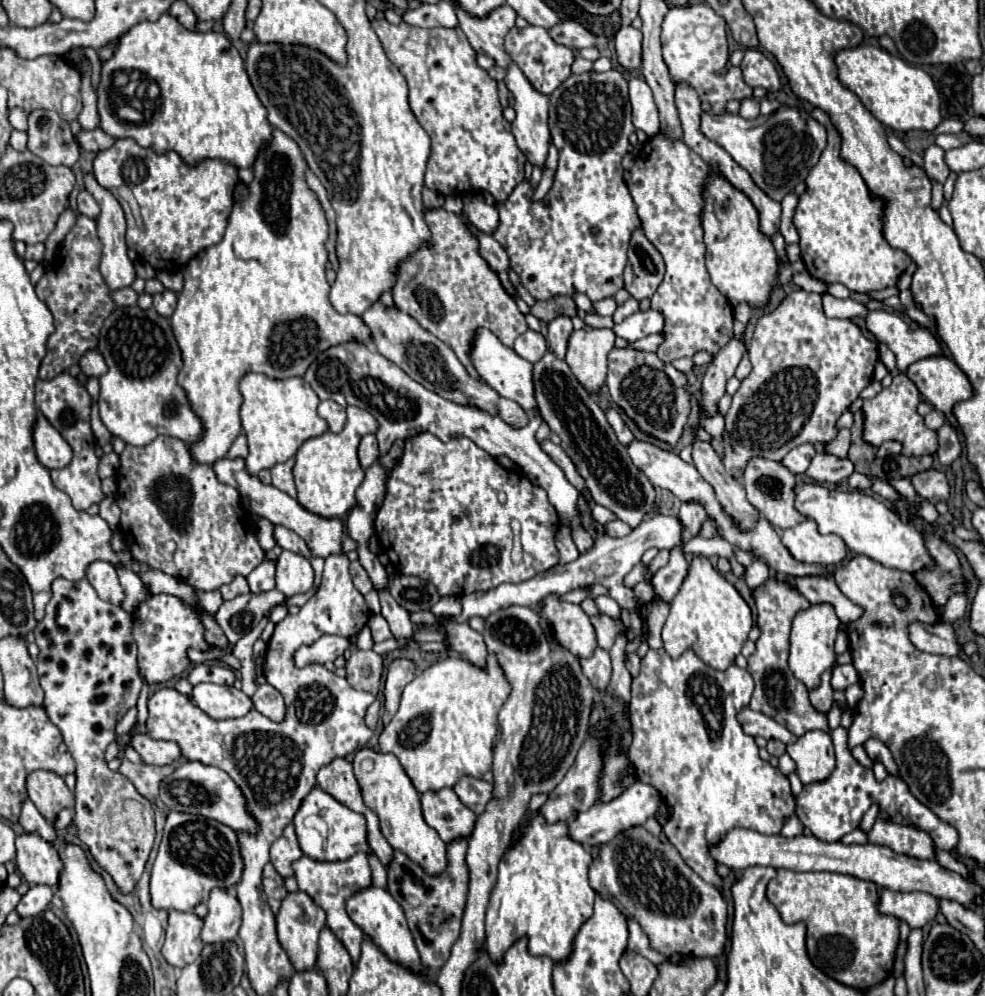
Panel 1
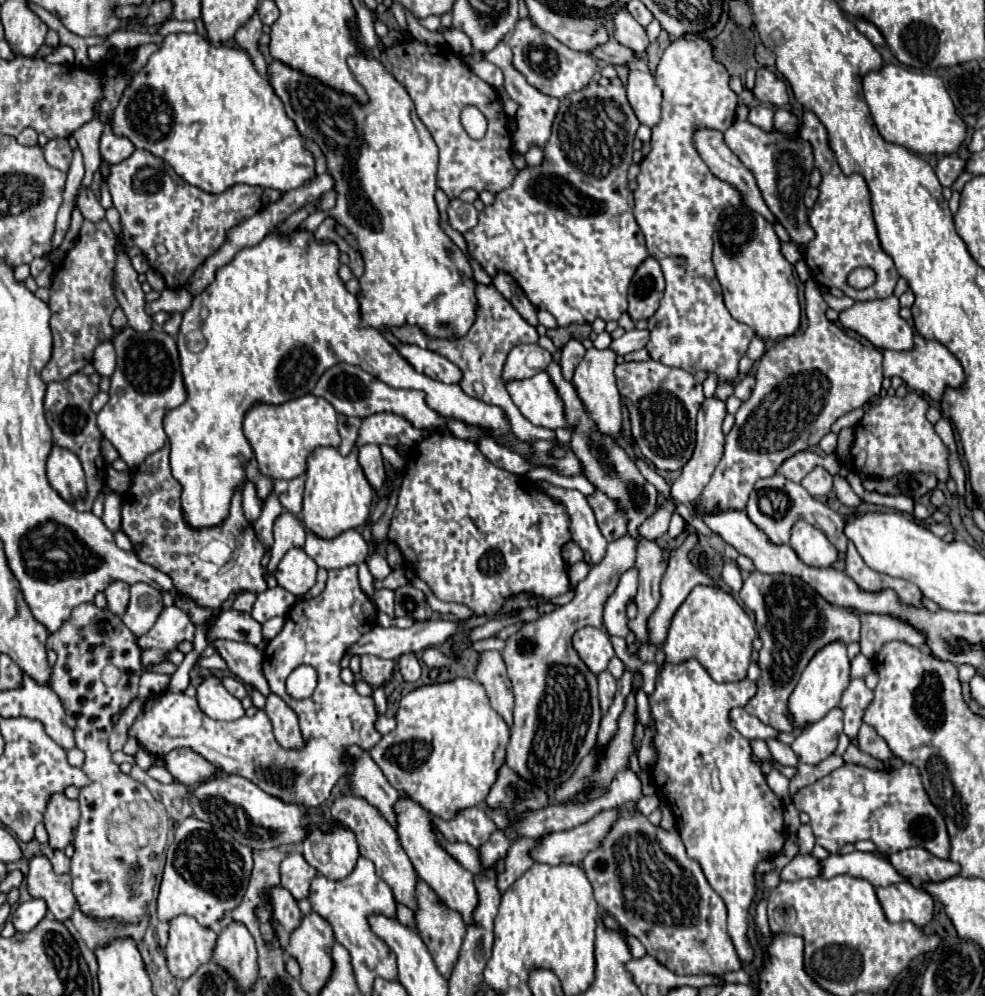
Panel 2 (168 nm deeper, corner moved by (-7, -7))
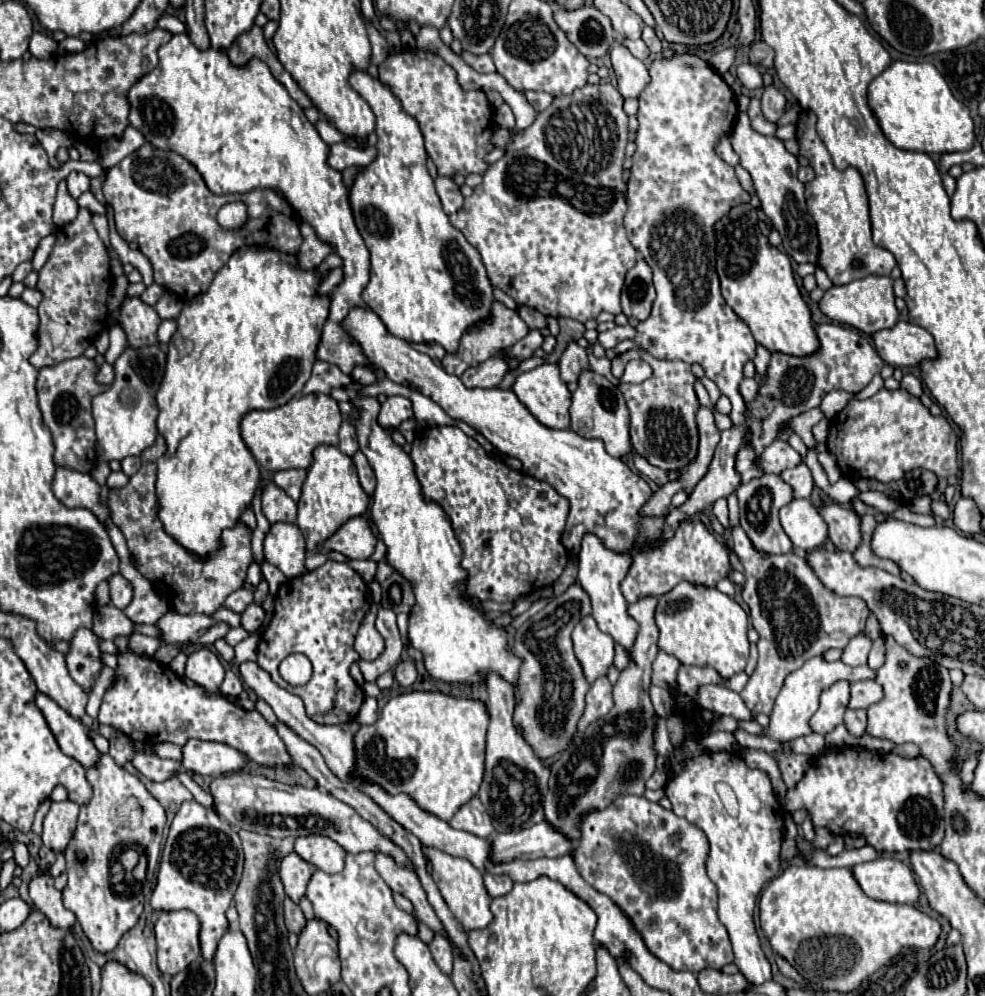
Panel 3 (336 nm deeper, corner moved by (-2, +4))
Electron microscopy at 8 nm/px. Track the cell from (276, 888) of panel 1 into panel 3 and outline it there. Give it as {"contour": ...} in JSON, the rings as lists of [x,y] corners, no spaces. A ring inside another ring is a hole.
{"contour":[[[285,899],[285,925],[287,925],[287,929],[289,929],[291,933],[297,933],[297,935],[299,935],[299,933],[303,931],[305,923],[307,923],[307,921],[305,921],[299,905],[291,903],[291,899]]]}

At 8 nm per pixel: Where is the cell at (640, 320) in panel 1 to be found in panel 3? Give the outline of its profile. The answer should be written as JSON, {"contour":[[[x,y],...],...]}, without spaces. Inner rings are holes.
{"contour":[[[625,325],[625,327],[615,327],[611,331],[603,331],[599,333],[599,343],[605,347],[605,349],[613,349],[619,341],[623,339],[633,339],[635,337],[635,329]]]}

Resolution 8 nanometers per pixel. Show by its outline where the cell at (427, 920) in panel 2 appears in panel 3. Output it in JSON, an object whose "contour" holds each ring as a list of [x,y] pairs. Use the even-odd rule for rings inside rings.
{"contour":[[[435,935],[429,949],[431,949],[431,955],[433,955],[437,967],[443,973],[451,975],[451,969],[453,969],[453,947],[451,947],[451,943],[443,935]]]}

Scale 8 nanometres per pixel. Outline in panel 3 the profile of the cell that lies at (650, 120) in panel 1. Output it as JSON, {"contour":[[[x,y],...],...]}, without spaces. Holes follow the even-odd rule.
{"contour":[[[621,39],[611,45],[611,65],[617,75],[619,93],[623,97],[639,97],[639,91],[647,85],[649,73],[645,63],[635,59]]]}

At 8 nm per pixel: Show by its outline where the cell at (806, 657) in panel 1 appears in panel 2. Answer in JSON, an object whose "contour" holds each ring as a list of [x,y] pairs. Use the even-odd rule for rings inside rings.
{"contour":[[[836,640],[836,642],[830,642],[824,648],[820,648],[812,656],[808,666],[804,668],[804,672],[788,700],[788,708],[790,708],[790,714],[796,722],[796,726],[802,726],[806,722],[816,722],[816,720],[824,718],[824,714],[828,714],[832,708],[836,708],[842,692],[848,688],[848,682],[850,682],[850,664],[848,664],[848,656],[846,656],[846,644]]]}

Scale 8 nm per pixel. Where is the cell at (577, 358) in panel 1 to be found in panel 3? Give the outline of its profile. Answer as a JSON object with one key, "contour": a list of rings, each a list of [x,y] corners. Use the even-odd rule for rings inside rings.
{"contour":[[[591,369],[583,371],[583,375],[579,377],[579,387],[573,393],[571,429],[587,439],[591,439],[591,437],[603,439],[607,453],[617,459],[621,459],[633,451],[631,439],[629,439],[629,409],[623,399],[623,393],[613,383],[609,383],[603,375],[593,373]]]}

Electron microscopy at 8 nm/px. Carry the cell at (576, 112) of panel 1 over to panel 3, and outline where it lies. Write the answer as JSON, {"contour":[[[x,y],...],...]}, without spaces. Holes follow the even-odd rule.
{"contour":[[[609,83],[585,85],[581,89],[575,89],[567,97],[555,97],[551,107],[547,107],[547,111],[541,111],[531,127],[511,133],[511,139],[505,147],[505,155],[497,163],[487,167],[487,171],[483,173],[483,183],[477,185],[473,189],[473,195],[463,201],[463,207],[455,213],[455,217],[449,215],[451,225],[457,227],[465,235],[465,239],[481,253],[481,259],[487,267],[493,287],[505,291],[519,307],[527,305],[551,317],[569,317],[585,323],[589,319],[595,319],[601,311],[609,311],[613,315],[621,313],[619,293],[625,281],[625,273],[637,263],[637,251],[629,243],[627,231],[623,227],[623,215],[627,211],[627,183],[623,181],[623,167],[621,167],[625,157],[625,145],[627,145],[627,115],[623,111],[623,97],[619,95],[617,87]]]}

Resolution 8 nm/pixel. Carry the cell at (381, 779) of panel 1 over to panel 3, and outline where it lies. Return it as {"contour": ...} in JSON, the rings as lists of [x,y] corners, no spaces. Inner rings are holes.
{"contour":[[[427,847],[423,849],[423,853],[429,857],[429,861],[433,865],[433,881],[437,883],[445,903],[449,905],[455,919],[463,925],[463,929],[465,931],[485,929],[491,923],[493,913],[489,909],[491,897],[487,895],[487,889],[483,885],[483,873],[479,869],[475,869],[467,859],[451,857],[451,855],[443,853],[443,851],[431,851]]]}

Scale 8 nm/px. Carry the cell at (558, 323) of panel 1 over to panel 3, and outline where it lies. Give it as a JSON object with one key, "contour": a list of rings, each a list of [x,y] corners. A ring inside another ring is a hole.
{"contour":[[[571,343],[567,347],[567,351],[563,353],[561,361],[559,361],[559,371],[561,371],[561,379],[565,383],[577,381],[579,373],[583,369],[589,369],[589,359],[587,359],[587,351],[583,347],[579,347],[577,343]]]}

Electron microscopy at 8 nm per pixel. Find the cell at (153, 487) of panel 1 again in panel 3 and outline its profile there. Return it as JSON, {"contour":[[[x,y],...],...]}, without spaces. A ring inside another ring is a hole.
{"contour":[[[159,435],[151,447],[141,453],[141,469],[129,477],[129,483],[121,489],[109,491],[109,507],[113,523],[121,529],[127,539],[127,547],[135,559],[135,569],[149,579],[169,601],[173,611],[193,615],[213,615],[223,607],[223,601],[237,589],[243,587],[247,569],[253,561],[251,553],[251,529],[237,523],[233,529],[225,529],[221,535],[223,547],[205,559],[191,555],[179,543],[175,543],[165,531],[157,517],[157,495],[155,495],[155,473],[157,459],[165,453],[165,439]]]}

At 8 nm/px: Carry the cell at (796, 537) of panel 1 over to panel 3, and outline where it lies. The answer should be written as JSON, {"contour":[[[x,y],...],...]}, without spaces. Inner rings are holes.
{"contour":[[[793,499],[789,505],[781,507],[779,519],[783,531],[797,549],[809,553],[827,539],[827,523],[809,499]]]}

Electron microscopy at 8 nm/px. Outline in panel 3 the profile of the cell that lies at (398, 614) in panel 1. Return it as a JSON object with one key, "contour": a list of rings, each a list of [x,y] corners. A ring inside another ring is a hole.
{"contour":[[[401,661],[401,663],[397,663],[397,667],[395,667],[395,679],[399,681],[401,687],[409,687],[417,679],[417,671],[415,671],[413,661]]]}

